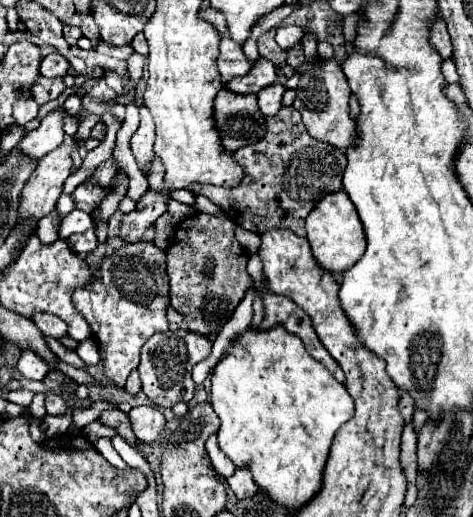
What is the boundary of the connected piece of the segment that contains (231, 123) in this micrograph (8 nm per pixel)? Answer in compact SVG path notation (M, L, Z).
M222 88L214 102L214 120L228 152L258 142L266 134L266 116L258 110L256 94L234 94Z

